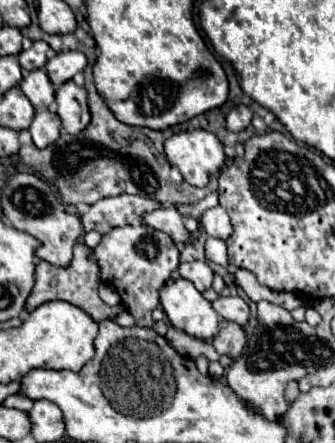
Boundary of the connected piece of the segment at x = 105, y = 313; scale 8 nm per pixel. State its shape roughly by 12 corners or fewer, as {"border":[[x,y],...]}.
{"border":[[75,243],[67,267],[35,259],[35,285],[25,301],[33,311],[61,299],[95,321],[113,319],[97,289],[99,273]]}

